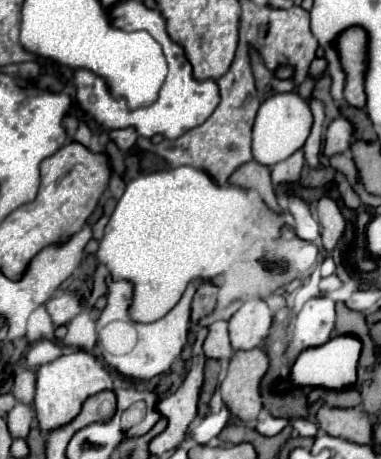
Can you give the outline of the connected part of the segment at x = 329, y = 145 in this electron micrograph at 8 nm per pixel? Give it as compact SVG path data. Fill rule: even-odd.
M340 116L336 118L326 132L326 144L324 144L324 154L326 156L334 156L340 152L346 152L352 146L352 136L354 136L354 128L352 124Z

